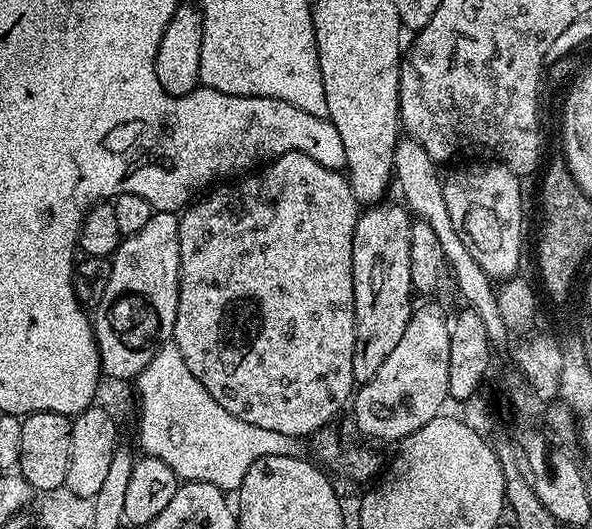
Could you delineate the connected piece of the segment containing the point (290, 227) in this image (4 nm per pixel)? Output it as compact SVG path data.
M294 150L272 159L260 171L261 178L245 176L234 186L214 189L205 199L194 201L180 215L179 232L179 308L175 316L175 328L171 339L179 348L191 376L207 388L209 395L231 416L255 424L255 428L267 428L270 432L283 432L283 436L304 439L320 426L325 425L354 397L353 353L355 352L355 304L353 303L353 237L359 213L359 203L349 186L349 179L342 171L323 168L311 156Z

